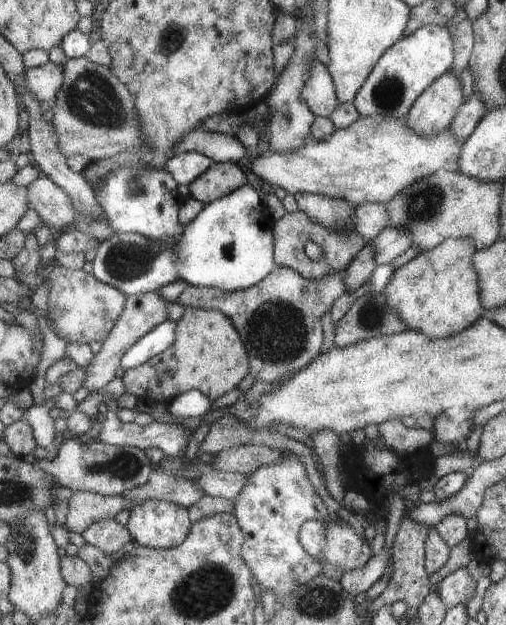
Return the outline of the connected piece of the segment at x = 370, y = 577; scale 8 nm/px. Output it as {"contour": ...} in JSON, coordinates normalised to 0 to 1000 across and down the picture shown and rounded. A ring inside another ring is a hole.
{"contour":[[[775,875],[769,882],[755,880],[745,885],[717,907],[684,914],[668,928],[676,941],[698,955],[725,946],[743,930],[759,920],[765,888],[775,893]]]}

